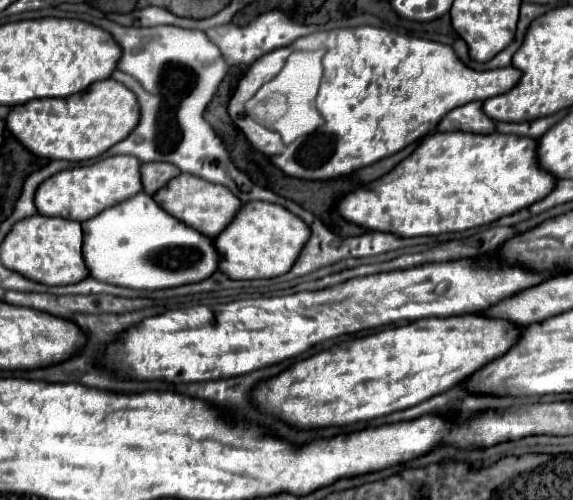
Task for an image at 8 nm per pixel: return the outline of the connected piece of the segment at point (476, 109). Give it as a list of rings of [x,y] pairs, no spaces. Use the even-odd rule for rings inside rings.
[[[470,102],[466,106],[460,106],[458,110],[452,110],[450,114],[446,114],[446,118],[442,118],[442,122],[438,124],[438,132],[450,130],[490,134],[496,130],[496,122],[484,114],[482,102]]]

